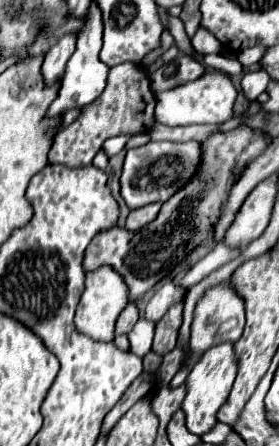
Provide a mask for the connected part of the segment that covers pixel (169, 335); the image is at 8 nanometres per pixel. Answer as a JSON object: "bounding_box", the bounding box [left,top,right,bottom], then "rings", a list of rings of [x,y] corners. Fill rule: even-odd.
{"bounding_box":[153,301,183,355],"rings":[[[183,301],[169,307],[169,311],[163,315],[163,319],[157,323],[155,329],[155,341],[153,351],[159,355],[165,355],[175,349],[179,327],[183,323]]]}

